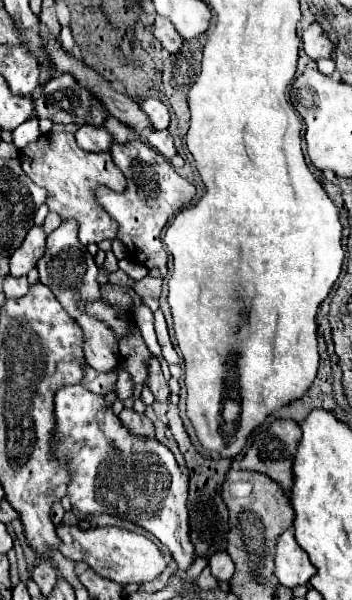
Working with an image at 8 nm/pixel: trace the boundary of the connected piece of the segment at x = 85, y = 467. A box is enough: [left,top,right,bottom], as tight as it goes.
[51,385,193,569]

